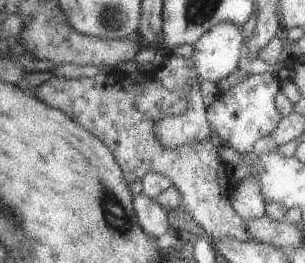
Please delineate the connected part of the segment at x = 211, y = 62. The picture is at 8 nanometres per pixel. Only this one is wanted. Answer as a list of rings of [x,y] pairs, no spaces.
[[[219,22],[207,30],[193,46],[193,70],[200,81],[217,83],[227,77],[243,56],[242,28],[231,22]]]

